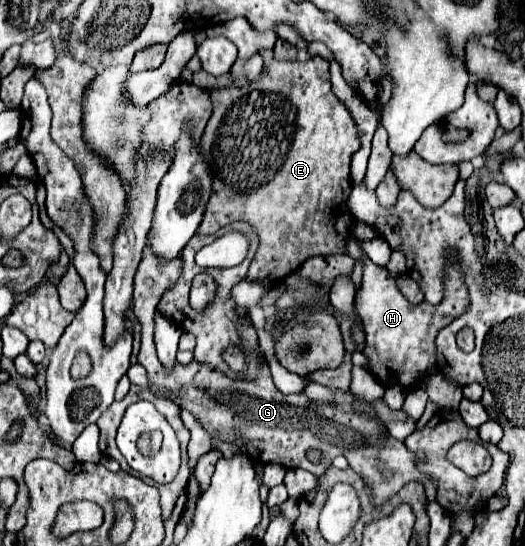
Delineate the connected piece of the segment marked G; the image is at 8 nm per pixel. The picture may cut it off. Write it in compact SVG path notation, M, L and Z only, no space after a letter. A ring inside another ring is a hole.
M144 249L144 257L134 275L132 311L142 325L142 345L138 353L138 363L146 369L150 385L156 385L166 393L174 395L178 399L178 407L188 409L200 421L200 425L216 439L220 441L238 439L244 441L246 447L250 445L252 451L256 449L254 455L262 463L278 463L290 469L300 467L318 477L326 471L326 467L330 467L330 461L336 455L344 455L348 459L348 465L370 487L374 497L372 505L384 505L394 493L398 493L410 481L424 483L428 499L436 501L436 483L418 469L418 463L422 461L422 453L412 453L404 445L404 441L398 441L392 435L388 435L384 425L376 423L378 419L374 419L368 413L342 411L340 407L330 403L318 405L316 401L308 399L304 393L284 395L274 387L268 365L262 365L258 377L252 381L228 379L220 371L214 371L214 367L206 367L206 363L198 363L198 361L190 361L186 365L176 363L174 371L162 369L152 339L154 311L164 291L178 279L180 271L182 271L180 257L172 261L160 257L156 259L150 253L150 249ZM310 449L322 453L320 463L308 461L306 451Z

